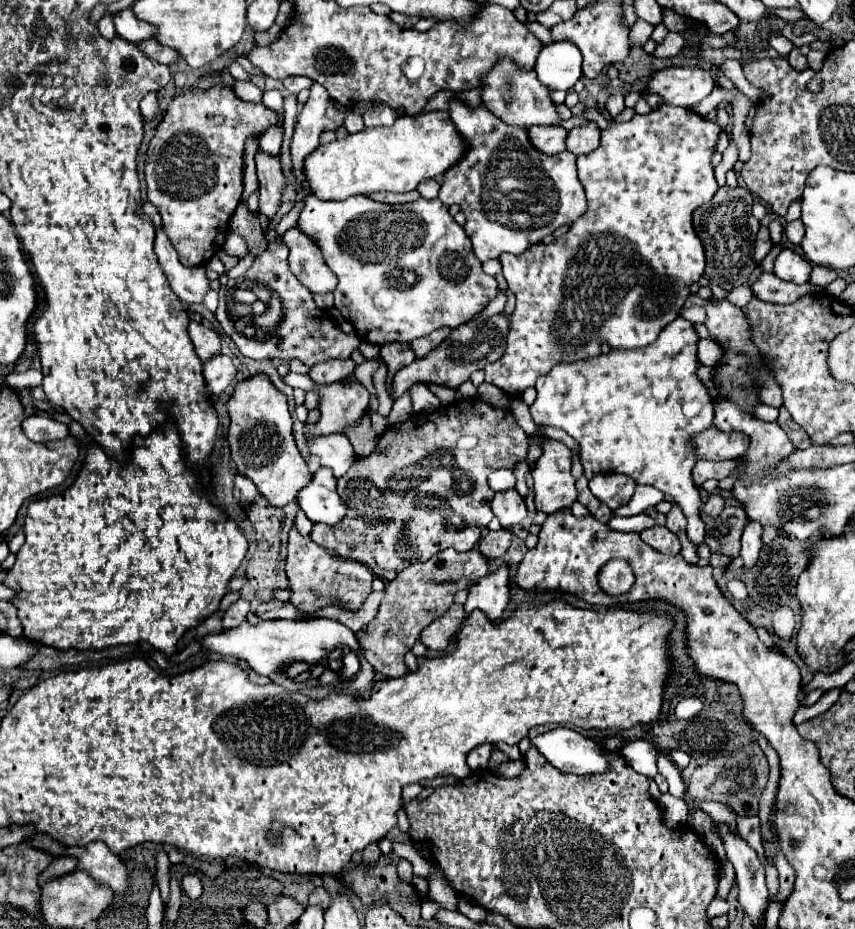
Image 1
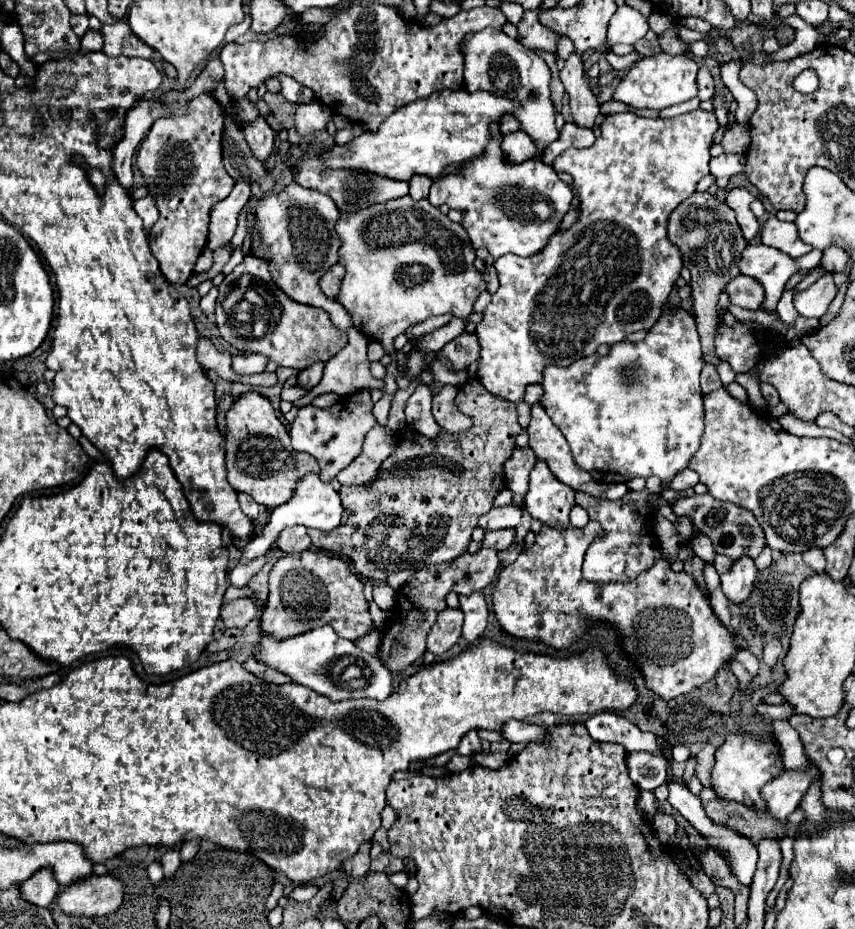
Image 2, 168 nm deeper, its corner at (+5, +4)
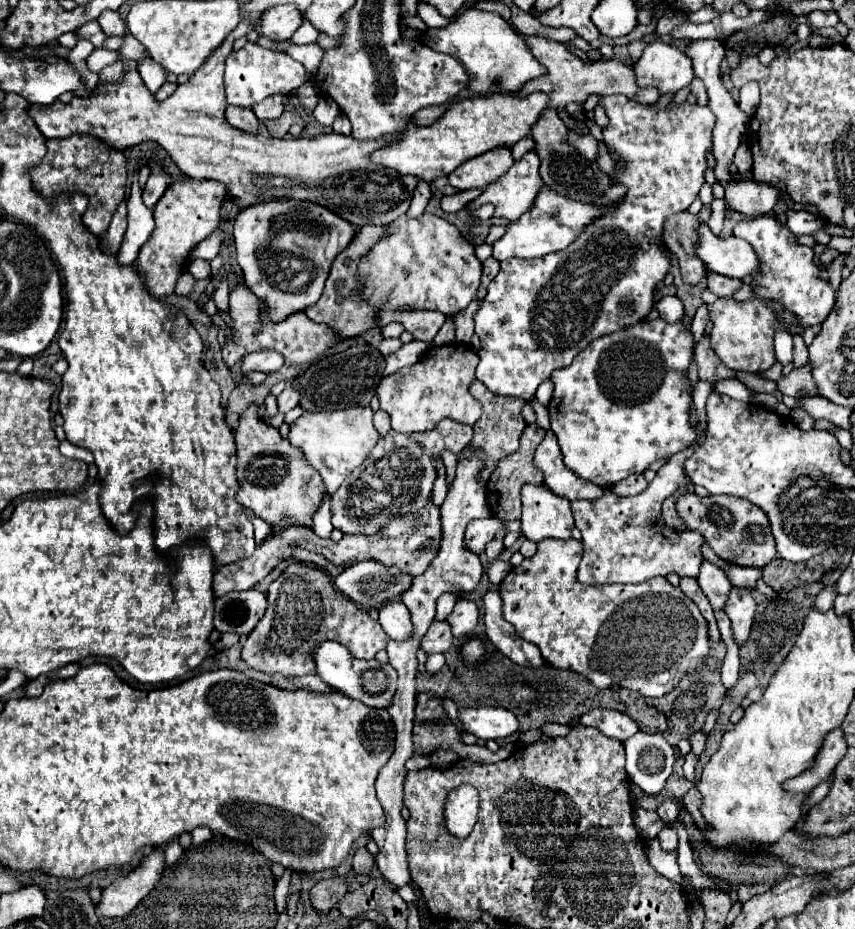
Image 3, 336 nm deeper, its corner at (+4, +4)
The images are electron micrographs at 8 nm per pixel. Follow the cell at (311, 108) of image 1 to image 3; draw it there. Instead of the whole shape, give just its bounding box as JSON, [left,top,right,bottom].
[234,202,356,322]

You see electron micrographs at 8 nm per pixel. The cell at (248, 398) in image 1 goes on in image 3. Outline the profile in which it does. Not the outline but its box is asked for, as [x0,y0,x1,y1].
[234,406,326,526]

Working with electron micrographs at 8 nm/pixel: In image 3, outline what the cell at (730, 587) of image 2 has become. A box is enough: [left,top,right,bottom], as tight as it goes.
[726,588,756,644]

